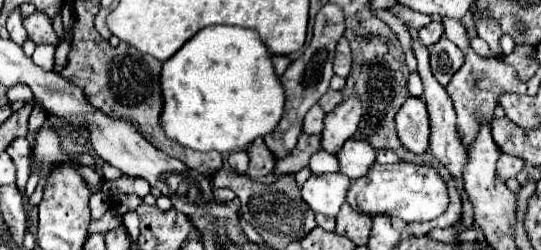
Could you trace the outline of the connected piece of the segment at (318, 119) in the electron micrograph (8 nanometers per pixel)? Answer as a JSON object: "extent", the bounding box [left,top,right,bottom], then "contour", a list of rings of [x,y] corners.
{"extent":[304,104,324,136],"contour":[[[314,104],[310,110],[308,110],[308,114],[306,114],[306,118],[304,118],[304,134],[308,134],[308,136],[312,136],[312,134],[320,134],[322,130],[324,130],[324,112],[322,112],[322,108],[318,106],[318,104]]]}

